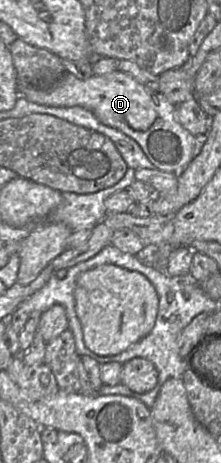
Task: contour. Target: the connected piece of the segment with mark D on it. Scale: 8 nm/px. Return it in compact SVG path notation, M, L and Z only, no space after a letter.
M121 71L93 75L81 80L66 73L52 88L39 90L23 87L19 96L26 100L49 107L80 106L91 111L98 120L116 128L135 140L150 162L159 170L175 175L188 166L199 153L203 138L192 135L176 119L175 105L151 86L141 84L132 76Z

